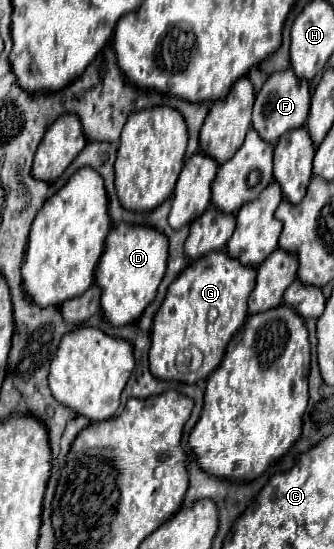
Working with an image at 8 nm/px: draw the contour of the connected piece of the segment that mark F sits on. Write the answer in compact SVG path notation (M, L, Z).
M292 68L274 72L256 94L254 102L254 130L268 142L276 142L284 132L304 126L310 110L310 84L304 78L298 78Z

